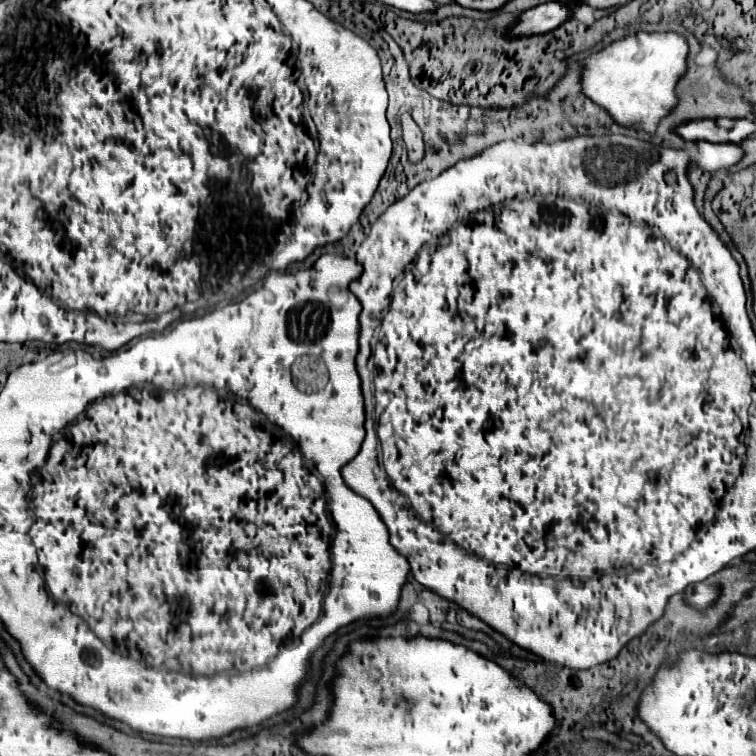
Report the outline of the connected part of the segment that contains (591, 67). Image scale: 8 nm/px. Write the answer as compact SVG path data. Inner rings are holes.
M638 31L634 35L626 35L580 61L582 95L602 107L614 123L654 135L658 123L678 105L676 85L688 69L688 53L688 41L680 33Z

